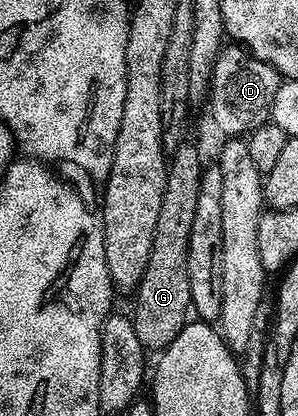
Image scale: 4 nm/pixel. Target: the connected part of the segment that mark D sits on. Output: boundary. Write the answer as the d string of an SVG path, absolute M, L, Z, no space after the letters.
M243 46L221 47L218 58L212 67L212 77L208 87L206 105L212 111L212 120L216 128L228 138L240 138L252 132L258 126L269 123L274 94L278 94L278 86L282 83L279 72L266 62L253 56Z

